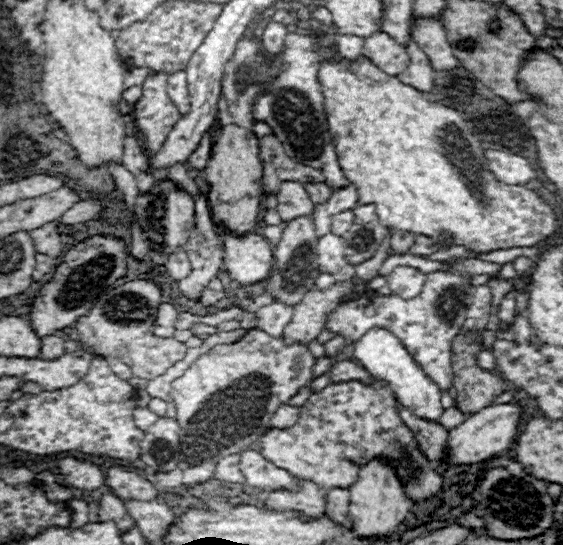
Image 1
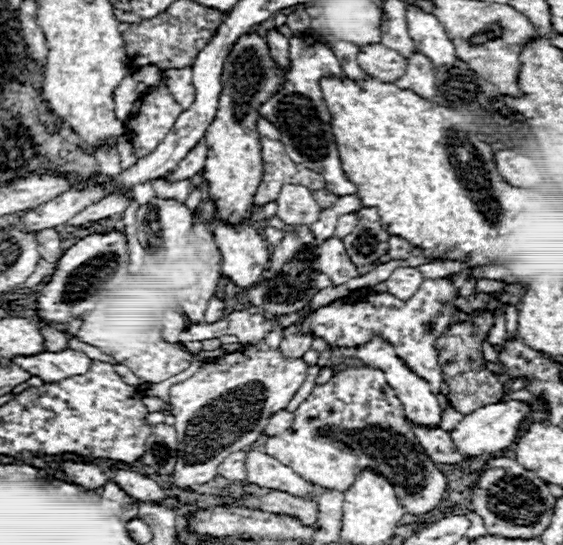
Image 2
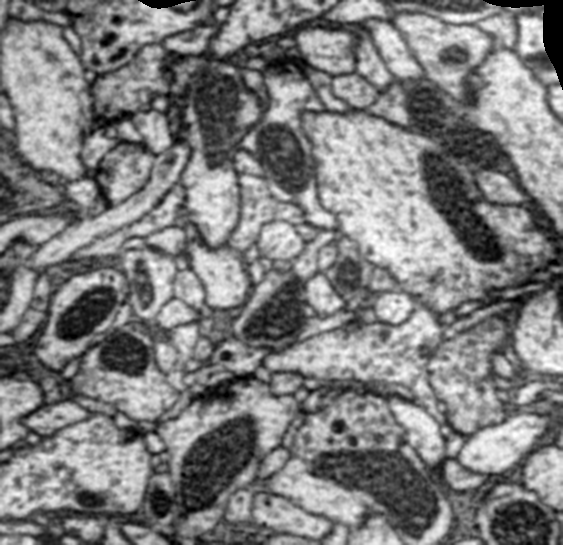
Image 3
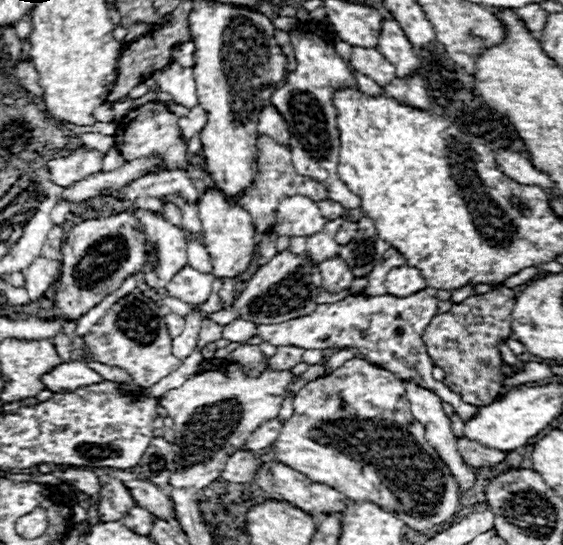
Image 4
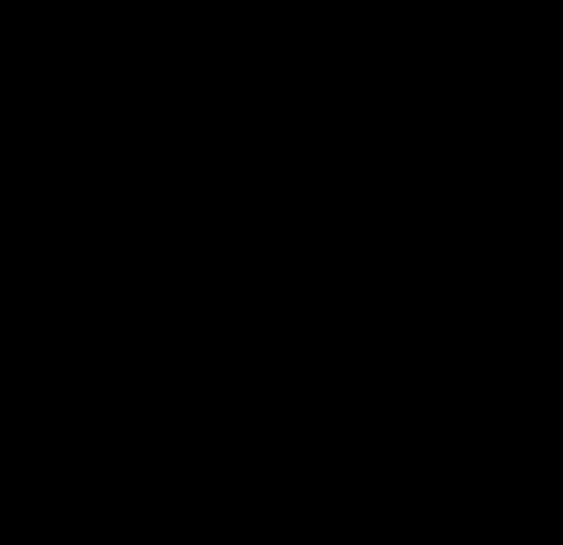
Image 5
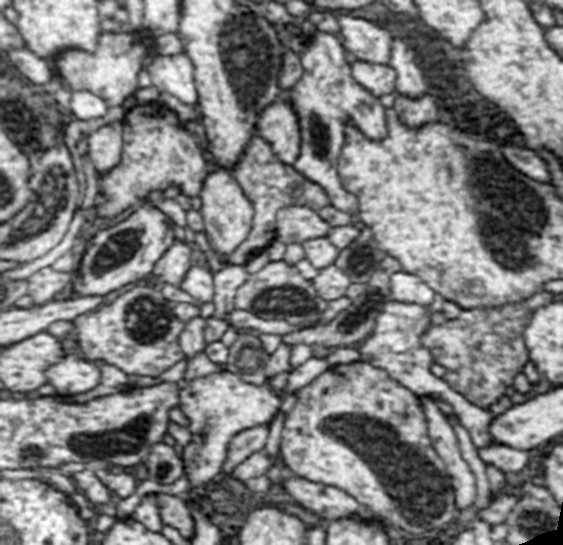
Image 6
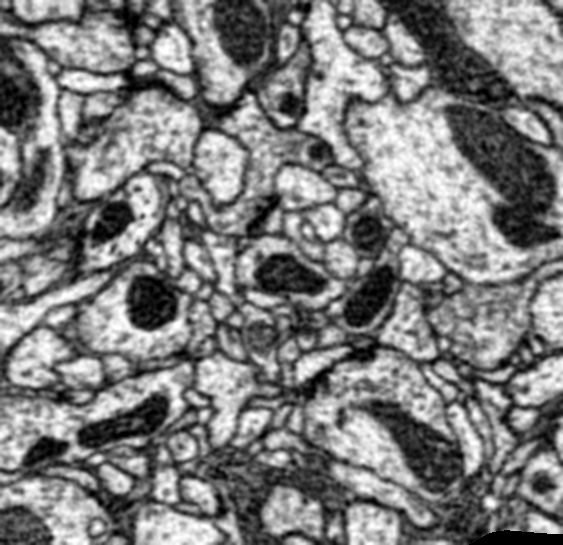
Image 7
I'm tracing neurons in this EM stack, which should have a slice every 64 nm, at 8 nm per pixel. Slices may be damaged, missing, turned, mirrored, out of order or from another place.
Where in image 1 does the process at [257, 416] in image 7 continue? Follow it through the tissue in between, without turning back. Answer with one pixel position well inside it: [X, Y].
[287, 416]

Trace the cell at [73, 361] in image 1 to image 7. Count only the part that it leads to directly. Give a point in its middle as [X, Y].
[86, 373]

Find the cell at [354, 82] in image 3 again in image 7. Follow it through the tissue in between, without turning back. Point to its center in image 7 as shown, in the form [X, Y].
[372, 44]

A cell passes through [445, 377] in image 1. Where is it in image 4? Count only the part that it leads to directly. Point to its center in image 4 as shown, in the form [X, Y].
[389, 331]

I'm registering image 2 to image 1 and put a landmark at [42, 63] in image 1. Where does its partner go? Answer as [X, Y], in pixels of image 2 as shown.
[48, 55]

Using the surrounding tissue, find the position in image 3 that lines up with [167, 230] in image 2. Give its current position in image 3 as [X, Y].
[154, 270]

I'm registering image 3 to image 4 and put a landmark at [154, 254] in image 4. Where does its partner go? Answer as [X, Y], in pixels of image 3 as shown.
[144, 293]

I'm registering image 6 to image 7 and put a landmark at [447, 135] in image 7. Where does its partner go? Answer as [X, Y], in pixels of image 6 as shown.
[449, 172]

